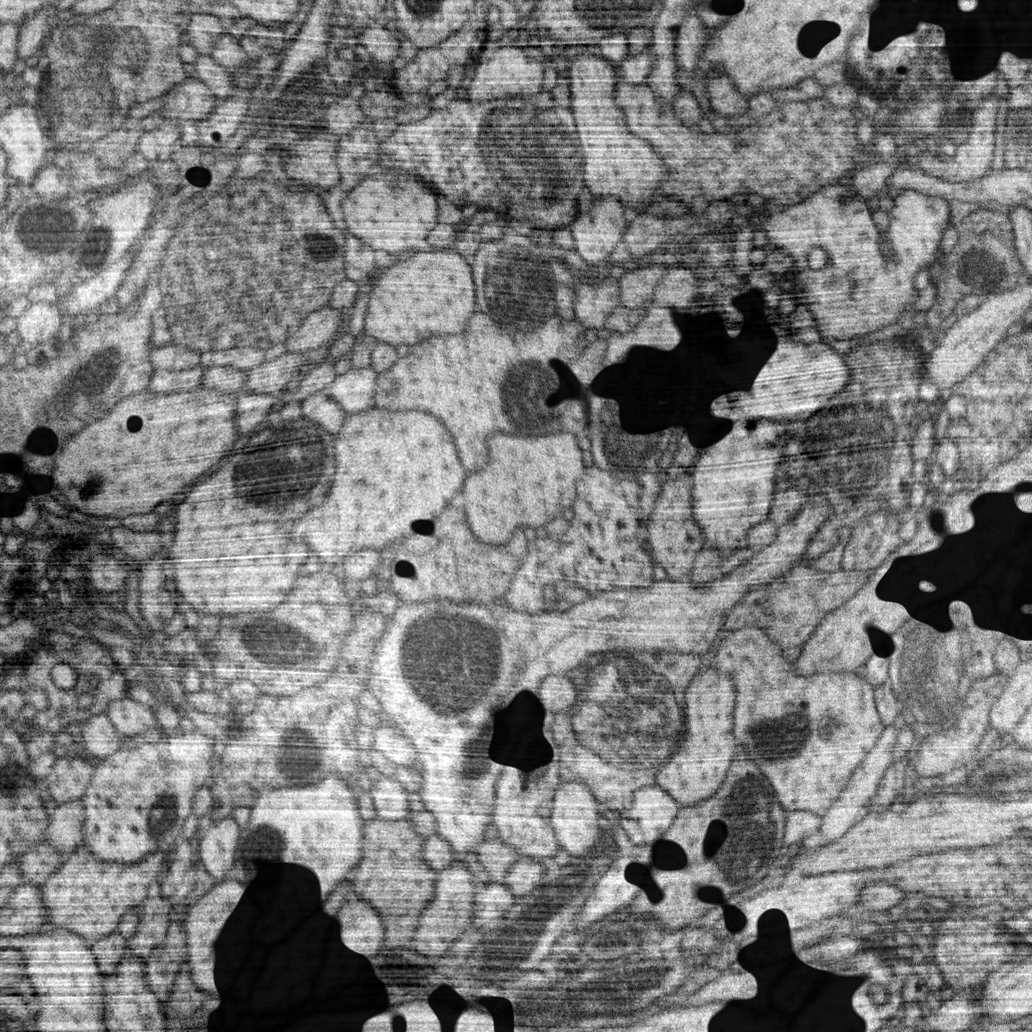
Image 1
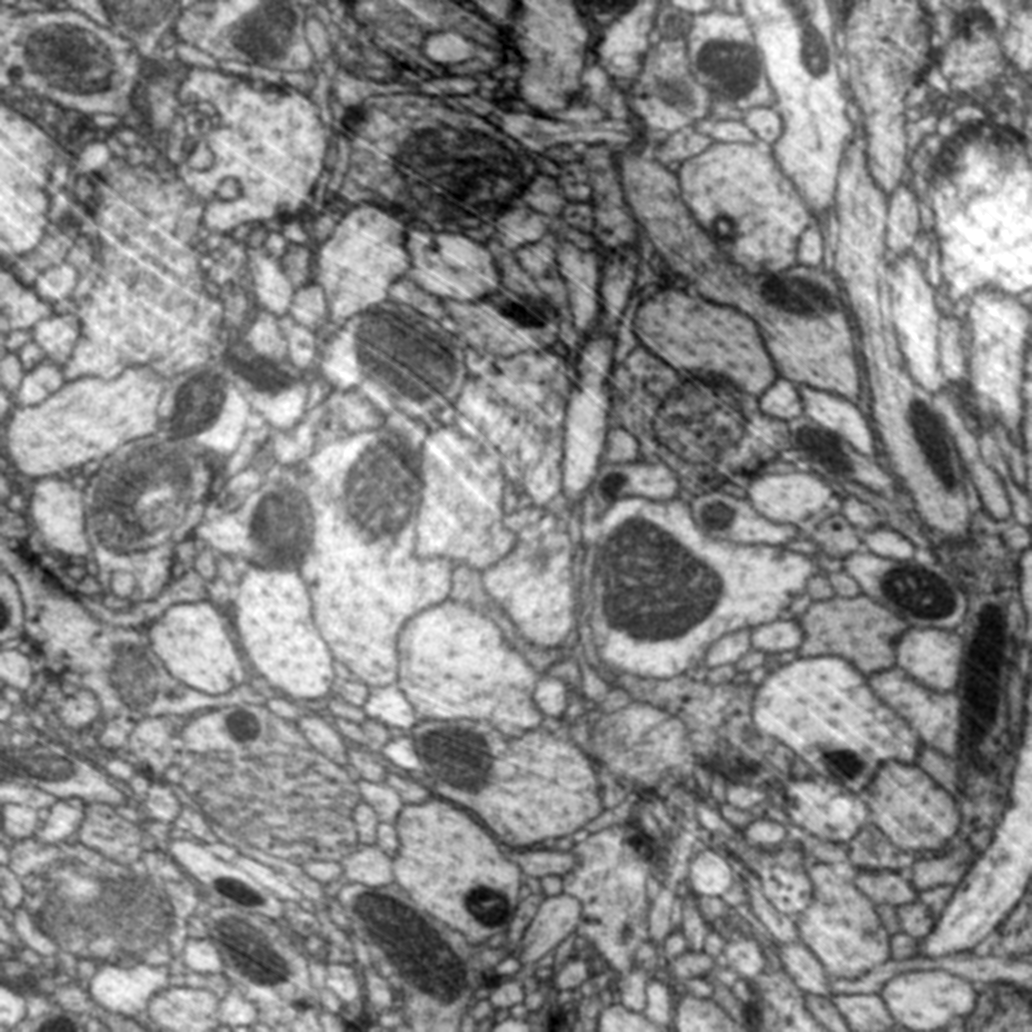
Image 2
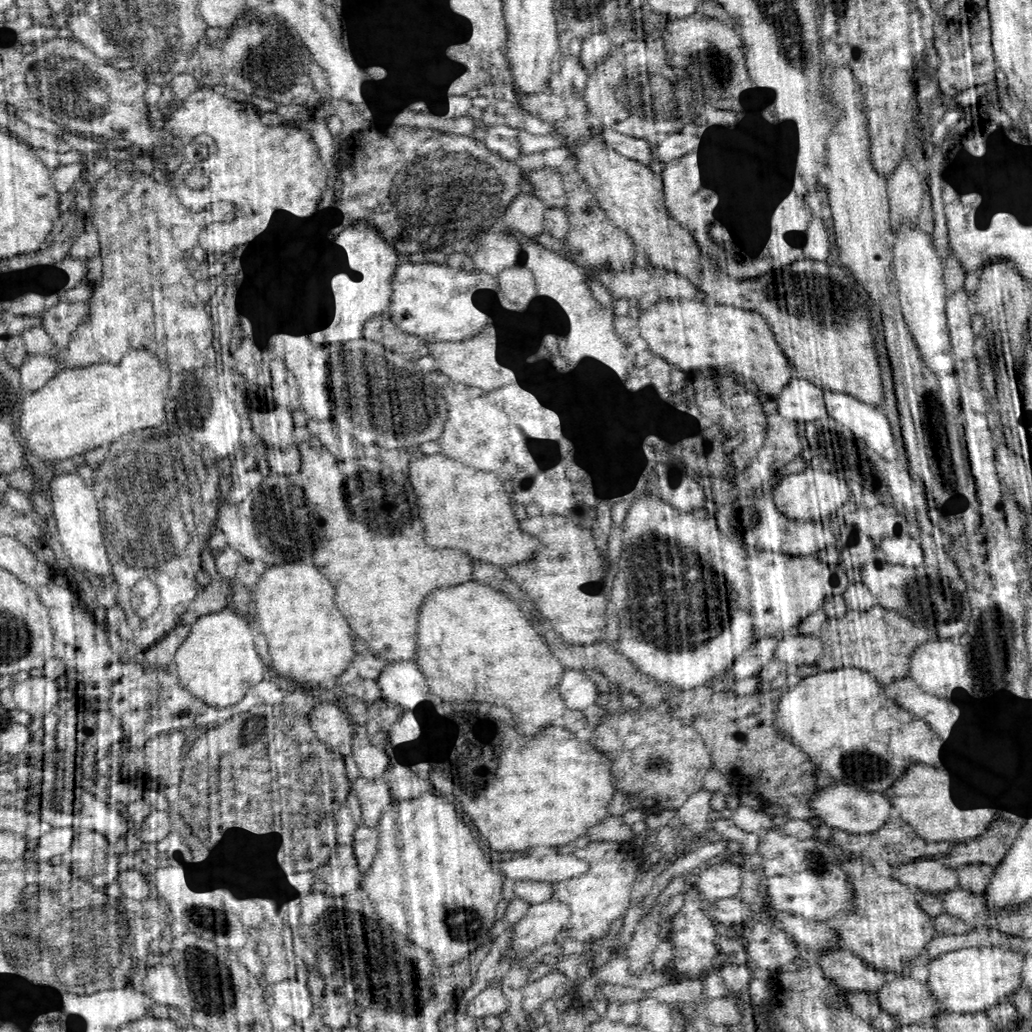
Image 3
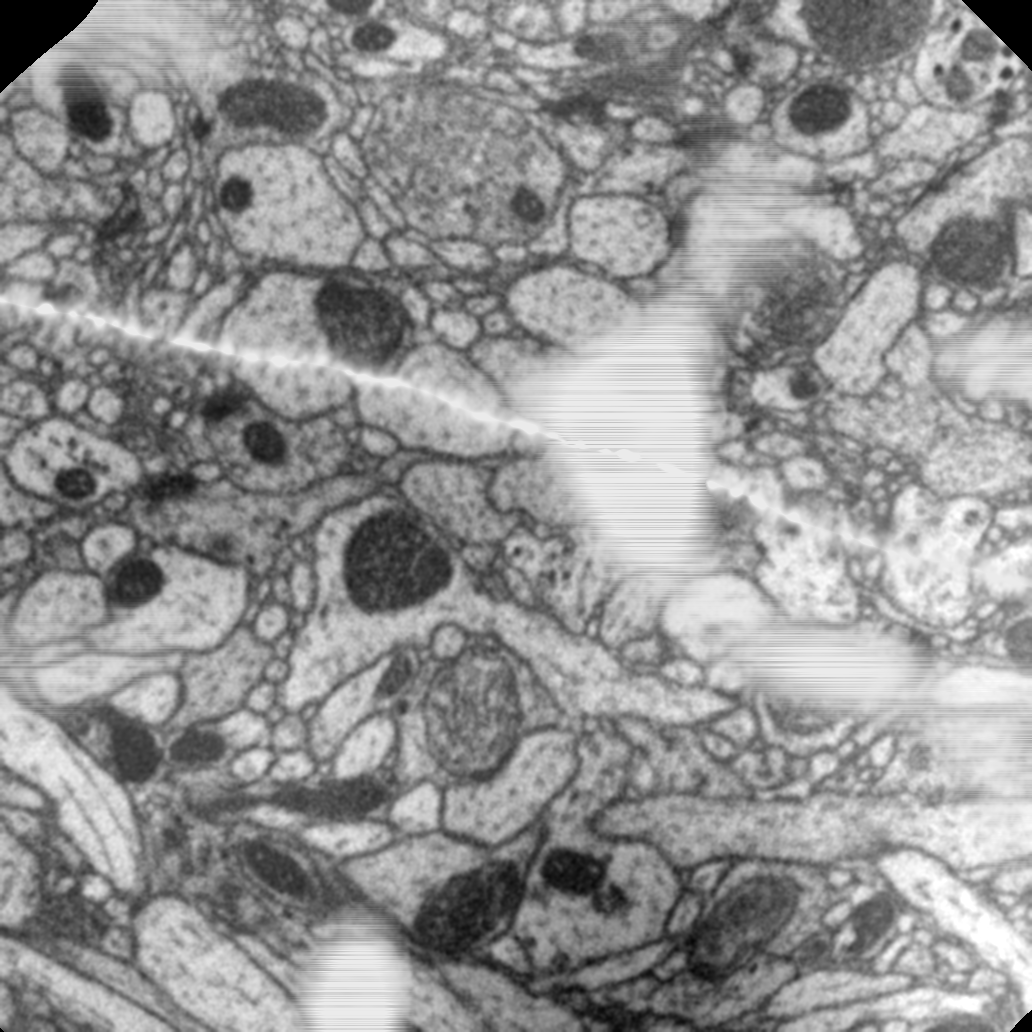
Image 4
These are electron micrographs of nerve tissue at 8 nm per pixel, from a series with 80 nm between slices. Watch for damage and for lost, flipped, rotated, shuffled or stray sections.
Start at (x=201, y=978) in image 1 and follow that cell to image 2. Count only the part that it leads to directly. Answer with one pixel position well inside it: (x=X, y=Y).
(x=906, y=805)

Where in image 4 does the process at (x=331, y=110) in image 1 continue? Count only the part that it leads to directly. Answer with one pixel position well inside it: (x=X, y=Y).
(x=652, y=129)

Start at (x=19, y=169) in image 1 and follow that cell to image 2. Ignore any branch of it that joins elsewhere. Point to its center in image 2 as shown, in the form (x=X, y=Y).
(x=123, y=992)

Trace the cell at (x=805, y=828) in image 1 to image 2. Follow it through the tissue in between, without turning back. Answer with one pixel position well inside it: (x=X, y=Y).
(x=811, y=252)

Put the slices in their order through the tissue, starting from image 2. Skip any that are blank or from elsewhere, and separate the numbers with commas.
2, 3, 4, 1

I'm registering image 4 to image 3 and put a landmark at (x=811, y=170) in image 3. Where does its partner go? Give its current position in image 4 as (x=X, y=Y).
(x=566, y=996)

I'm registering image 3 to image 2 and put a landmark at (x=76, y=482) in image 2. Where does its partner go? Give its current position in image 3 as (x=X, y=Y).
(x=87, y=476)

